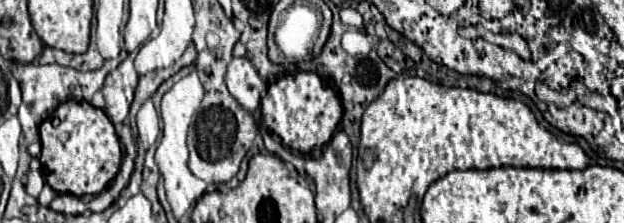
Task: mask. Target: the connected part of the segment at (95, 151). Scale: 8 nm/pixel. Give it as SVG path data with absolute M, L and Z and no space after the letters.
M66 100L66 104L60 104L42 124L40 124L40 162L42 162L42 174L44 180L60 194L74 194L74 196L86 196L86 194L98 194L102 192L118 174L120 160L122 160L122 148L116 136L116 130L110 122L110 118L104 114L104 110L94 108L86 100Z

